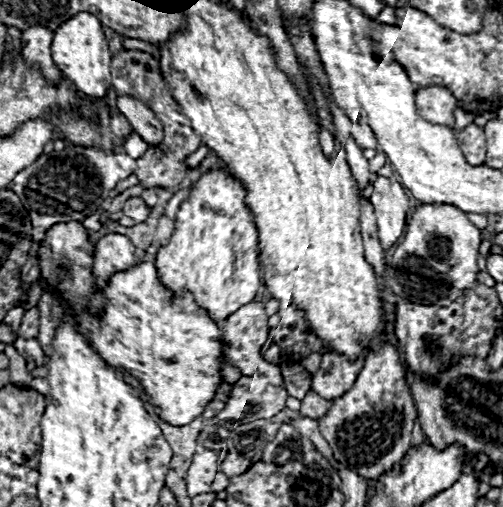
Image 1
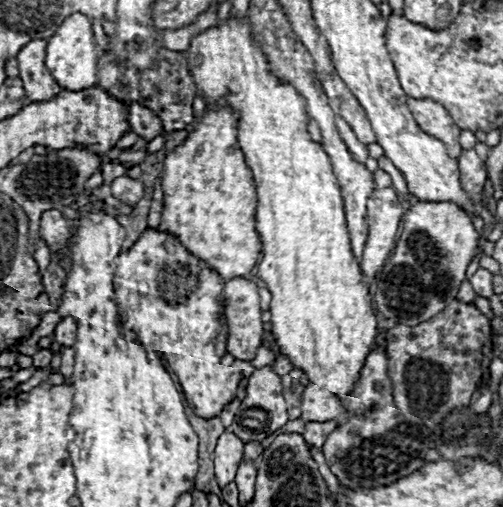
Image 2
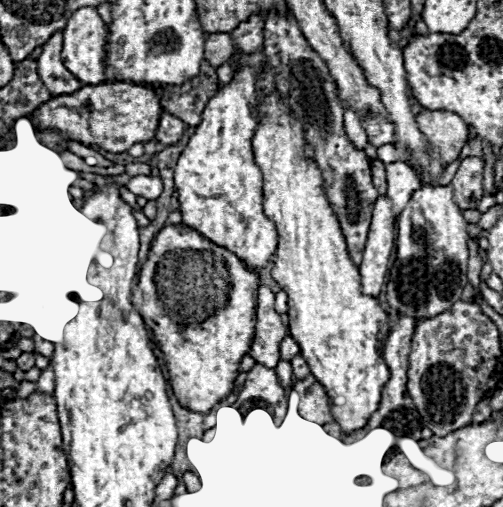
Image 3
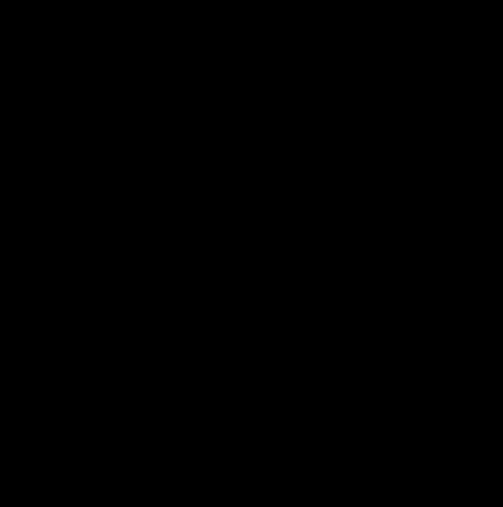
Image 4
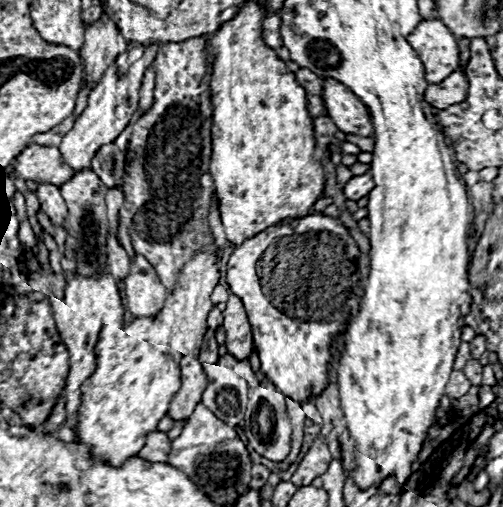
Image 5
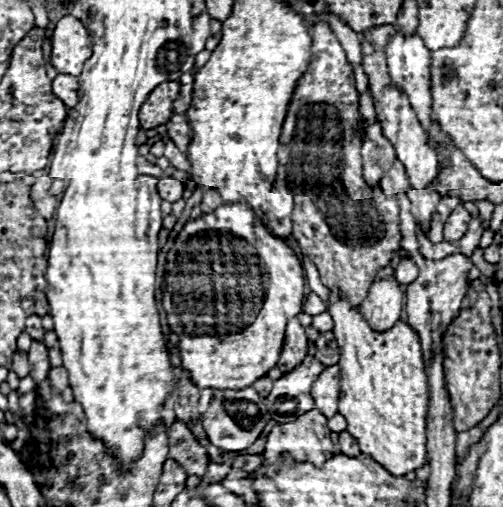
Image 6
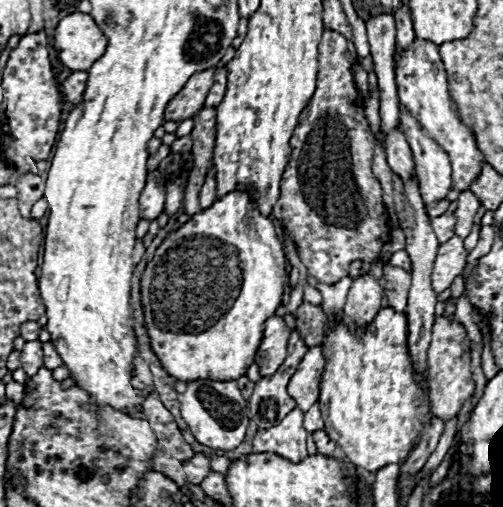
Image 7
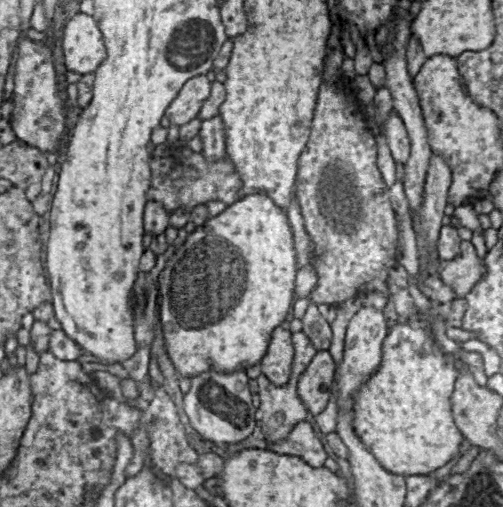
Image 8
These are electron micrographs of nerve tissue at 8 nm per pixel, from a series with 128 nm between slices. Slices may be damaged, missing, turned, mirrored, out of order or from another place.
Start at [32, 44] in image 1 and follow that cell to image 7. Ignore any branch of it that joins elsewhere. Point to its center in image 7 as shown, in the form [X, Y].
[73, 86]

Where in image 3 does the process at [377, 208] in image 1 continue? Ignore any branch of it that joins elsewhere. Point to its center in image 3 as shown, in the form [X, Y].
[380, 247]

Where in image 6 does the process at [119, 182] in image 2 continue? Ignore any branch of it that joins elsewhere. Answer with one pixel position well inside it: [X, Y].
[170, 187]

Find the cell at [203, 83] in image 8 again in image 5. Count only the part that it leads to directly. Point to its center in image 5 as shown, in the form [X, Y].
[347, 112]

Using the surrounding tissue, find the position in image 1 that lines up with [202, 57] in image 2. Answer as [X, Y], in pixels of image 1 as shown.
[206, 79]

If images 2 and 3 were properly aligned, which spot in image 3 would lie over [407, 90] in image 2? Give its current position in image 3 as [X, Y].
[417, 96]

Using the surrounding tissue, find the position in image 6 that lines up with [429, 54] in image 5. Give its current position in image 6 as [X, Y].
[76, 48]

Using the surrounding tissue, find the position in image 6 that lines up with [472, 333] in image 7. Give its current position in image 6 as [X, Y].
[497, 347]

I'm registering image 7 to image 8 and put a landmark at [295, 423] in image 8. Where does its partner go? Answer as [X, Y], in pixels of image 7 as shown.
[285, 418]

